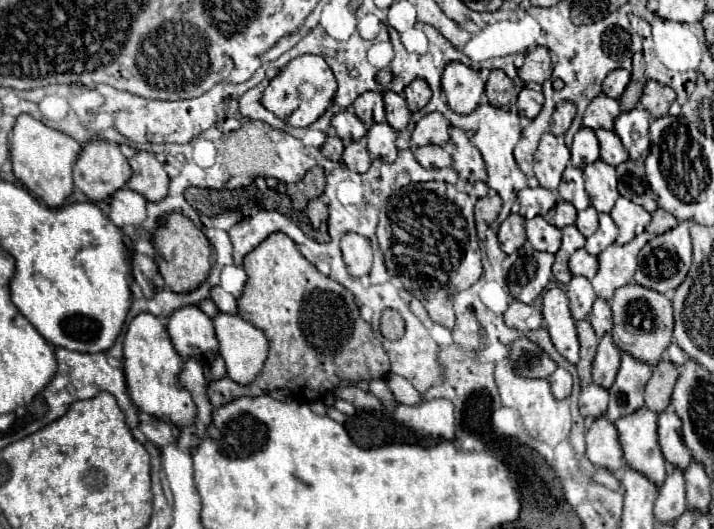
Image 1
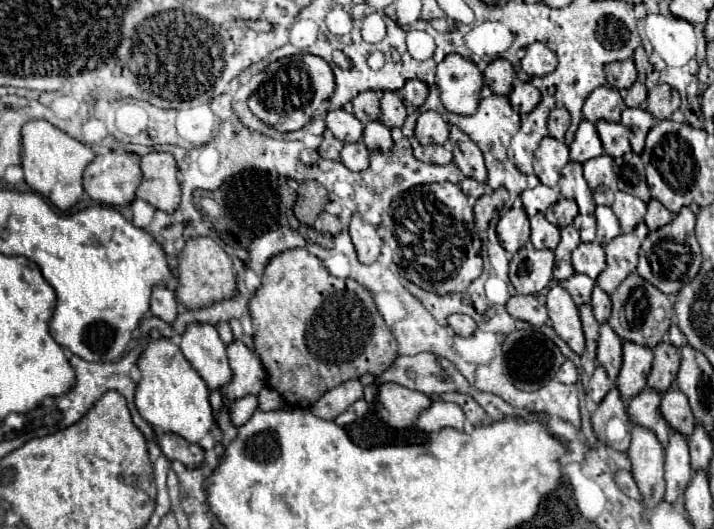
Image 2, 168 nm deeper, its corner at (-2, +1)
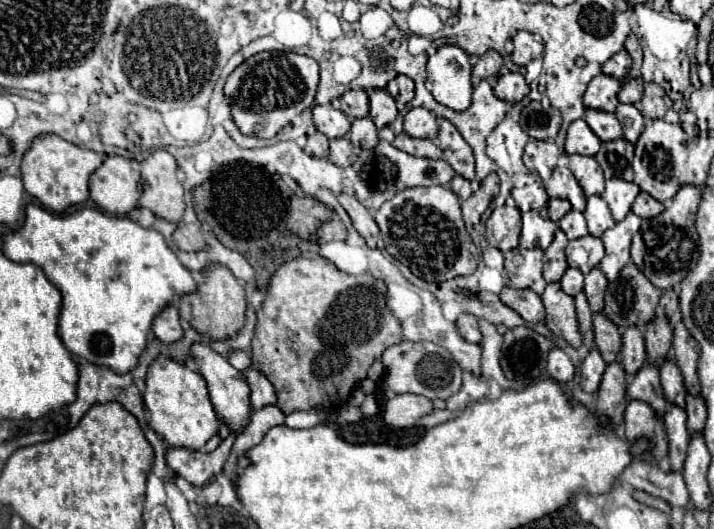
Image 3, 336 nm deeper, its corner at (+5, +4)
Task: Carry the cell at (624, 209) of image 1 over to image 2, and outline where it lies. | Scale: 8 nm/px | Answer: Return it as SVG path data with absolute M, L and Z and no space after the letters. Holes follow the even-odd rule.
M618 191L616 193L616 199L614 199L614 205L612 205L612 211L616 213L616 217L620 221L622 233L632 233L632 229L638 223L644 221L646 203L640 201L638 197L634 197L634 195L628 195L628 193Z

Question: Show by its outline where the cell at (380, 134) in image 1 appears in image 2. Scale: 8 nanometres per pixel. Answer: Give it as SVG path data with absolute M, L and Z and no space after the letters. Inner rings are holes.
M370 121L364 127L364 145L370 151L382 151L388 153L388 149L392 149L394 141L390 137L390 129L386 125L382 125L380 121Z

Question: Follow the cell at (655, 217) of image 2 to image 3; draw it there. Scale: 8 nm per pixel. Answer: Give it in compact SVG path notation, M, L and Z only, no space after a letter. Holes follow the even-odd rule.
M639 192L639 196L635 198L631 210L641 216L641 218L653 218L657 214L661 214L661 210L665 210L665 206L661 202L657 202L651 194L645 194L645 192Z

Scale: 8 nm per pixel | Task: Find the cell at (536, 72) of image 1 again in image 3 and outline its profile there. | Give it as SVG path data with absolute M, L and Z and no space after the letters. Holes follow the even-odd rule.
M517 32L513 36L513 46L511 58L517 66L527 66L531 60L543 56L543 44L531 32Z

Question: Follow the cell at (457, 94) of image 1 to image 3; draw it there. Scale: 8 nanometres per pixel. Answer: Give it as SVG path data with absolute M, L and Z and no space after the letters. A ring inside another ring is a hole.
M455 44L437 48L427 62L427 78L431 82L433 98L451 110L467 110L471 106L471 62Z

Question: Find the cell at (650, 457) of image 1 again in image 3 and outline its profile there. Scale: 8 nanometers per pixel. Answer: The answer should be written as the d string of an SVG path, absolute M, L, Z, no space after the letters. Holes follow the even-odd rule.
M645 362L641 370L633 376L631 384L627 386L627 396L645 400L659 416L663 416L667 408L667 400L665 400L661 380L659 380L659 368L653 366L651 362Z

